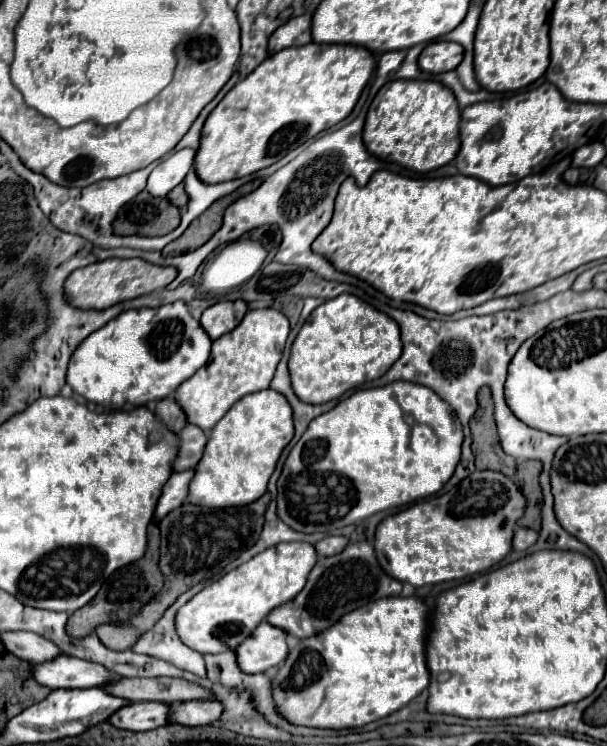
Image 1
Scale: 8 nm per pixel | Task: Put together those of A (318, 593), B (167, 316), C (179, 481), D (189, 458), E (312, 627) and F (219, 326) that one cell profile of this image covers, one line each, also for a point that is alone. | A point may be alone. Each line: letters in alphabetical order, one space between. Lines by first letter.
A E
B
C
D
F

